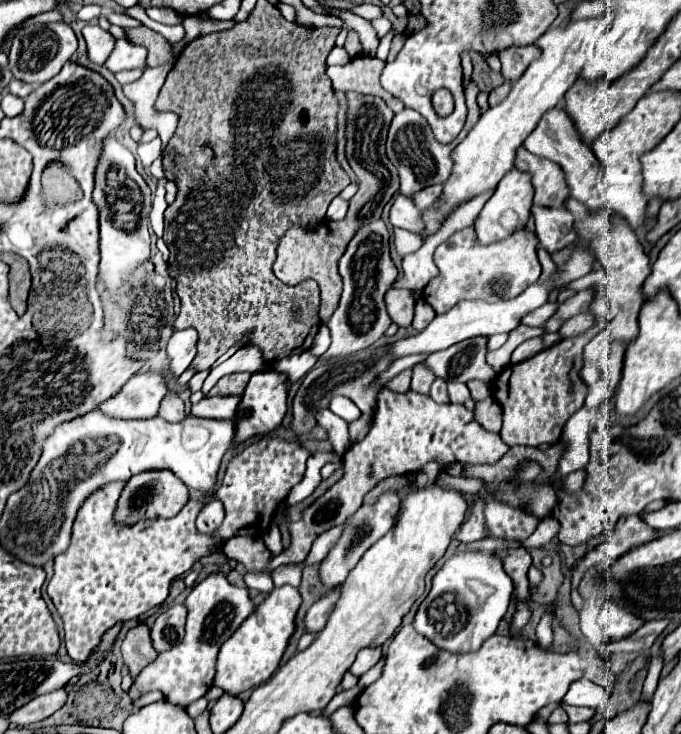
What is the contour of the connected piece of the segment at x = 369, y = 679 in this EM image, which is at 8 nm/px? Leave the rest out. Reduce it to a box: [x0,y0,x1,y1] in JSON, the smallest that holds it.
[358,656,386,688]

